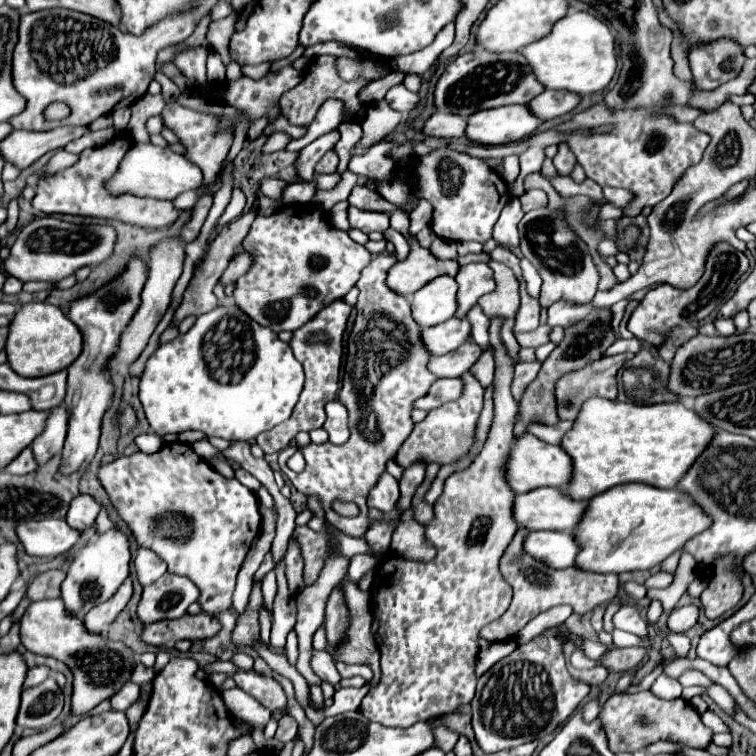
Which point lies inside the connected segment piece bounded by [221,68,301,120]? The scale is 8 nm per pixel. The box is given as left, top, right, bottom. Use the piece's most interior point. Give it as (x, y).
(255, 97)

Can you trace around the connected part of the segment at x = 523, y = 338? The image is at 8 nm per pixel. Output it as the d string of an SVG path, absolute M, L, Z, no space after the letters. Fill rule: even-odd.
M543 324L543 326L539 326L539 328L537 328L537 330L533 330L533 332L517 334L517 342L519 342L519 346L537 348L537 346L541 346L541 344L547 344L547 342L549 342L549 332L551 332L551 326Z

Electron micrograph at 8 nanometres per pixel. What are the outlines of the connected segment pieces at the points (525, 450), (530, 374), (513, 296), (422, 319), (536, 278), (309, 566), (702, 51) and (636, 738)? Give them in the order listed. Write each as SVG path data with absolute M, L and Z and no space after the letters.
M525 434L515 440L515 446L511 450L509 464L507 464L507 482L517 494L531 492L533 488L541 488L541 486L565 488L571 476L573 476L573 462L571 462L571 456L561 446L545 444L533 434Z
M535 360L533 364L517 364L515 366L515 378L513 378L513 386L511 386L511 392L513 392L513 398L517 402L521 400L525 388L537 378L537 372L541 368L541 362Z
M489 262L495 272L497 288L491 294L481 296L479 306L487 316L509 316L515 318L521 298L519 298L519 280L515 278L513 270L501 262Z
M439 276L411 296L413 318L419 326L435 326L457 312L457 282L451 276Z
M520 259L520 266L523 268L523 280L526 282L527 291L532 297L538 298L542 285L542 279L539 271L526 259Z
M297 526L293 536L293 540L297 540L303 560L305 560L305 568L303 568L303 578L305 584L313 584L323 568L327 550L329 550L329 540L325 536L325 532L313 532L309 526Z
M715 40L713 44L697 44L697 48L691 50L689 60L697 86L715 90L741 74L745 54L735 40Z
M637 692L637 694L613 694L603 710L601 722L609 738L611 752L637 752L647 748L649 744L659 741L681 742L685 746L695 749L706 749L711 742L713 732L701 724L699 714L687 704L683 698L677 700L661 700L651 692Z

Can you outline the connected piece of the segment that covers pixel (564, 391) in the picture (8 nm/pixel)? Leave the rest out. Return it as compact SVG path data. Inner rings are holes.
M617 354L601 358L577 372L561 376L555 388L559 420L575 420L583 402L599 396L607 400L617 398L617 370L629 360L631 354Z

